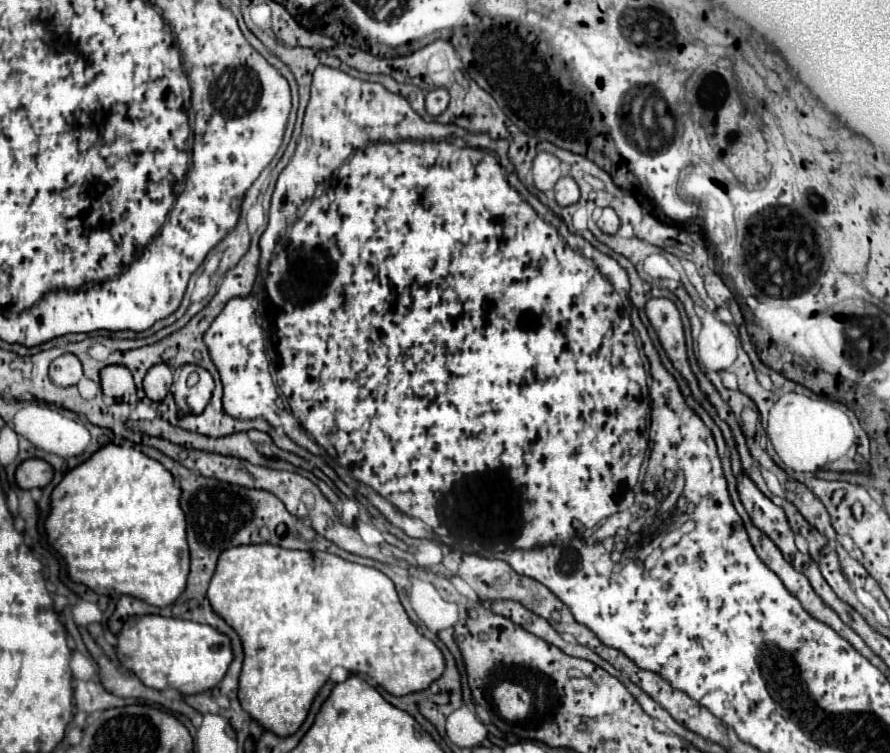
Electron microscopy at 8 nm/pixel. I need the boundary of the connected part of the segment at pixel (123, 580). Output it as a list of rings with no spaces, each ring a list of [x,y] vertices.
[[[108,443],[102,449],[98,449],[88,461],[84,461],[82,465],[78,465],[72,471],[68,471],[66,477],[54,487],[52,499],[50,499],[52,511],[46,519],[48,541],[66,559],[68,575],[72,581],[84,583],[86,587],[90,587],[98,595],[112,595],[112,593],[130,595],[130,597],[142,599],[142,601],[156,605],[156,607],[168,607],[184,593],[186,583],[188,583],[188,575],[190,575],[190,549],[188,549],[188,541],[186,541],[186,515],[180,507],[180,495],[182,495],[182,489],[174,483],[172,473],[168,469],[164,469],[156,459],[150,459],[148,455],[144,455],[142,451],[138,451],[134,447],[118,447],[114,443]]]

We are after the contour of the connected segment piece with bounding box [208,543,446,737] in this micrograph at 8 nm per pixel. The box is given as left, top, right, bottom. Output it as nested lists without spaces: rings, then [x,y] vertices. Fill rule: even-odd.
[[[270,543],[226,549],[208,587],[212,609],[236,629],[244,643],[244,667],[238,699],[244,711],[264,729],[288,737],[304,723],[316,693],[330,679],[334,667],[368,675],[390,695],[408,695],[428,689],[446,669],[442,651],[418,633],[406,615],[396,587],[382,571],[346,561],[322,551],[290,551]]]

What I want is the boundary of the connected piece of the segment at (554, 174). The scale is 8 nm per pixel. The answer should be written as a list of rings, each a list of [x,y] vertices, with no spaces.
[[[546,151],[538,153],[532,165],[532,173],[534,173],[534,185],[540,191],[550,191],[560,179],[560,159]]]

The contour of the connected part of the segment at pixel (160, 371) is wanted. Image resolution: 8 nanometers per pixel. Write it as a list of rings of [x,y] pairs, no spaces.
[[[166,363],[154,365],[144,377],[144,393],[152,401],[162,401],[172,385],[172,371]]]

